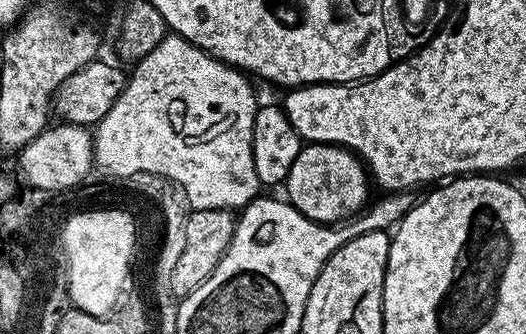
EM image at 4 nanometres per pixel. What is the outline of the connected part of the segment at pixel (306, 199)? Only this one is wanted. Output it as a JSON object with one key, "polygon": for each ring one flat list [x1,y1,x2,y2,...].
{"polygon":[[314,142,312,144,302,145,301,151,299,152,299,156,295,160,295,164,291,164,291,172,288,176,285,177,283,183,283,189,286,190,289,195,287,195,287,201,289,205,294,206,295,209,300,214,307,215,311,220,315,220,316,222,324,222,326,224,332,224,334,222,342,221,354,214,357,213,358,210,362,209,363,201,361,202,361,170,363,174,363,163,360,158,357,157,356,154,351,150,346,150,343,146,331,146,323,142]]}

